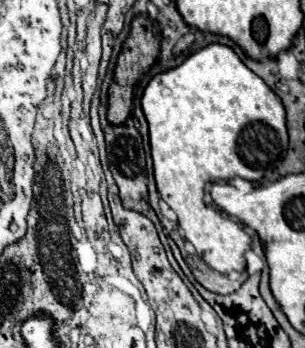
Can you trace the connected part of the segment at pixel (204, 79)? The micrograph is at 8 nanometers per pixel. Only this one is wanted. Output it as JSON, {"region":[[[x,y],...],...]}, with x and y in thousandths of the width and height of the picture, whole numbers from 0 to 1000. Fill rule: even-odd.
{"region":[[[695,124],[597,187],[505,216],[472,256],[466,313],[492,365],[511,532],[531,572],[577,606],[603,681],[643,710],[643,733],[715,784],[793,784],[800,727],[826,687],[774,635],[675,589],[669,537],[682,520],[780,503],[859,520],[905,486],[944,428],[925,290],[787,175],[761,135]]]}

